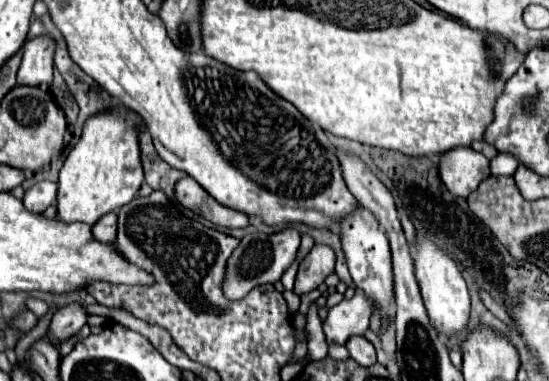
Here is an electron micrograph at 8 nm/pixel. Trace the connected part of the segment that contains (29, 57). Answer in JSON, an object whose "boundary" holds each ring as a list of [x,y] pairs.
{"boundary":[[[38,36],[24,44],[22,64],[18,70],[20,86],[42,86],[52,84],[52,52],[54,44],[50,36]]]}

